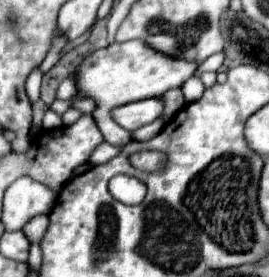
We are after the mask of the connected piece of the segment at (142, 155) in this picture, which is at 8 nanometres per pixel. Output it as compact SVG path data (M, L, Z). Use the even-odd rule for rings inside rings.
M142 151L131 156L131 164L140 170L146 172L155 172L158 168L162 168L164 164L164 156L161 152L156 151Z

